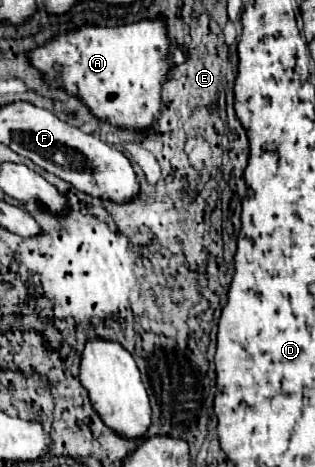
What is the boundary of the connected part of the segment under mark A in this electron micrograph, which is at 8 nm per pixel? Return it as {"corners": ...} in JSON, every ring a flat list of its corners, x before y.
{"corners":[[151,19,113,29,83,27,75,33,57,35,51,43,31,51,29,57,43,73,59,63,65,89,71,95,79,95,95,117,123,129,145,131,153,125,153,119,159,117,161,83,165,81,165,73,169,73,173,65,183,63,187,51,167,39,163,19]]}

